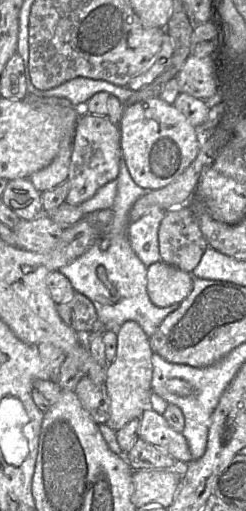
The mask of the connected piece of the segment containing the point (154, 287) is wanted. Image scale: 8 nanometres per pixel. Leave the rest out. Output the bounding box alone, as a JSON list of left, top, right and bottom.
[147,260,192,307]

